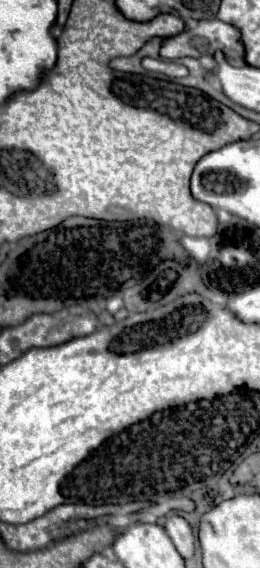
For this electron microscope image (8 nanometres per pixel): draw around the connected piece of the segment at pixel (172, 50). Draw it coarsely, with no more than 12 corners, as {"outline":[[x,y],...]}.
{"outline":[[216,19],[166,37],[162,59],[222,51],[244,63],[236,29]]}

